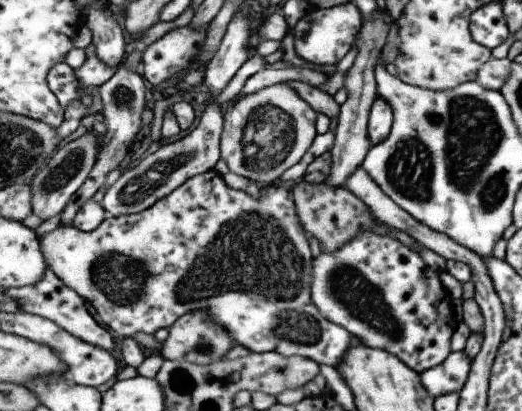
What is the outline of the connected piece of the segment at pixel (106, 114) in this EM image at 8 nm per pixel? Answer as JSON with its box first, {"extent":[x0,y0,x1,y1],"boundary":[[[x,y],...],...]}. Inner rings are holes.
{"extent":[61,62,150,227],"boundary":[[[124,62],[118,67],[116,75],[110,79],[101,89],[101,101],[103,103],[103,112],[99,116],[105,123],[106,133],[102,136],[102,149],[98,155],[98,161],[88,177],[88,181],[84,183],[82,189],[78,189],[66,210],[62,213],[61,227],[73,226],[78,211],[82,209],[86,201],[90,201],[106,183],[108,179],[108,173],[118,169],[120,163],[126,159],[128,151],[130,151],[130,145],[136,141],[136,135],[140,133],[142,129],[142,113],[144,109],[147,109],[150,105],[146,102],[146,81],[142,75],[140,69],[131,71],[125,69]]]}

